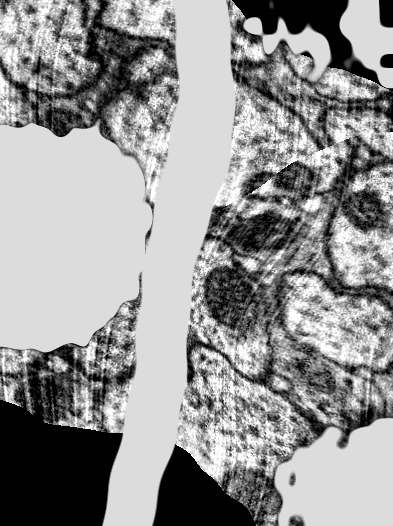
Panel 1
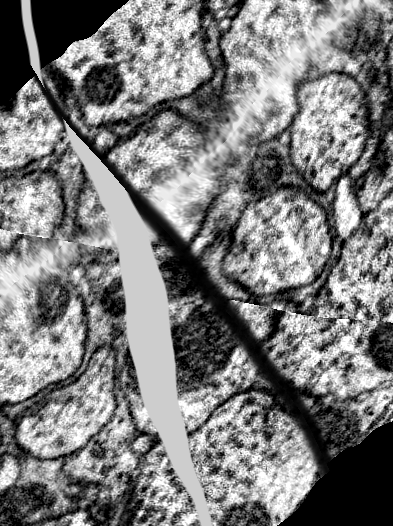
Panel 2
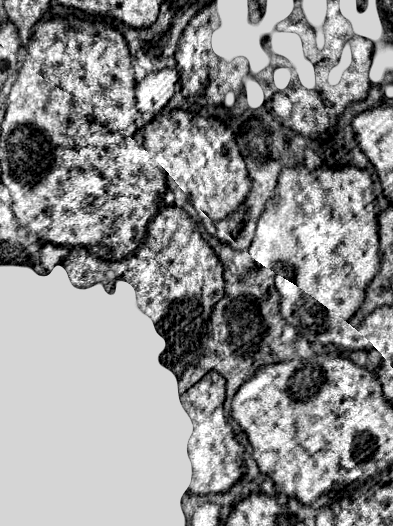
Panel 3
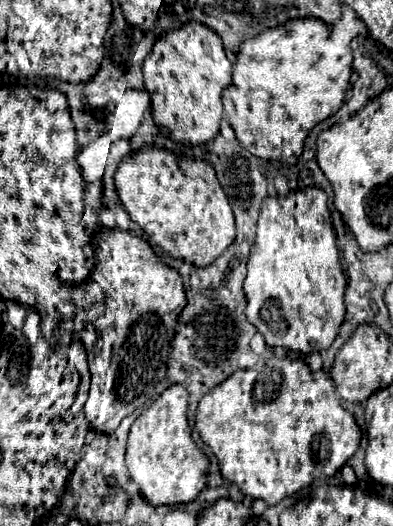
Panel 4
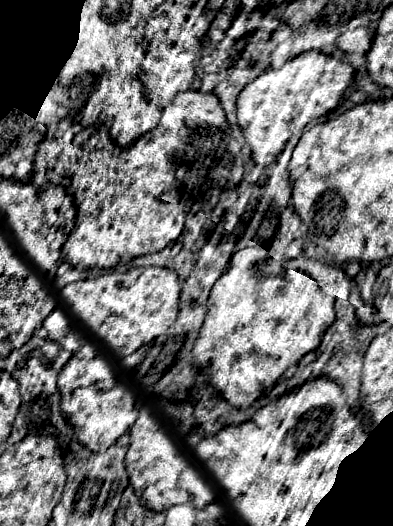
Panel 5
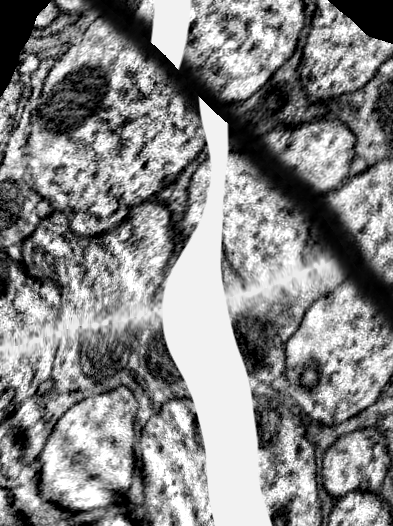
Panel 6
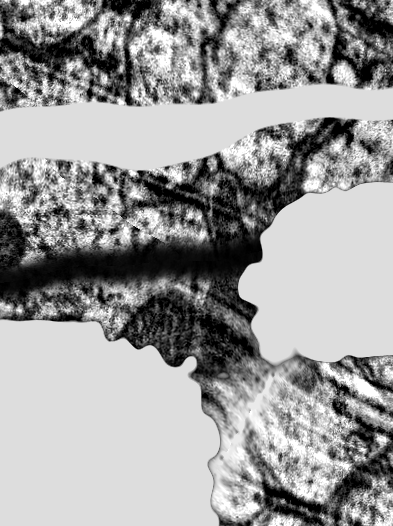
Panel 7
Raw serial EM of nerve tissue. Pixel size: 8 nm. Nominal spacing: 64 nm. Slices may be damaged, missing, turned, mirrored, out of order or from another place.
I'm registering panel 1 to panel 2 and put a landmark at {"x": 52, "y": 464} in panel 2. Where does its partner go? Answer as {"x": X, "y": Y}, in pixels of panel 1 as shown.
{"x": 384, "y": 380}

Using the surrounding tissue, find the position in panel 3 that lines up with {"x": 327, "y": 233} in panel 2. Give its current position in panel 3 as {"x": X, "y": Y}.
{"x": 159, "y": 119}

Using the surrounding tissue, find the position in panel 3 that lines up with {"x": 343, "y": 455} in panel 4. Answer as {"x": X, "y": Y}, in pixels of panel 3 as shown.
{"x": 390, "y": 456}

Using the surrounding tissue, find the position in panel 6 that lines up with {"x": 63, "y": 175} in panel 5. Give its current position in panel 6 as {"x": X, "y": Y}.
{"x": 69, "y": 237}

